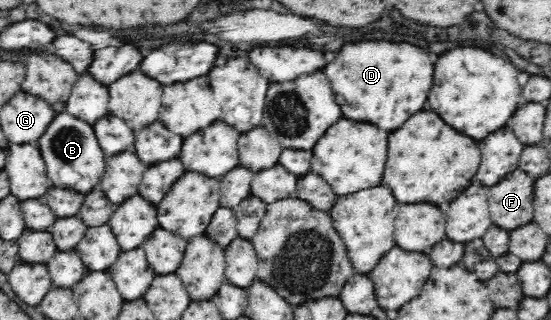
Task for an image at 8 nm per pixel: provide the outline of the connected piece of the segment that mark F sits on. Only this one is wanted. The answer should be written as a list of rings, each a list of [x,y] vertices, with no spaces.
[[[523,170],[507,174],[497,186],[489,188],[489,212],[493,222],[503,230],[515,230],[517,226],[529,224],[533,220],[533,178]]]

